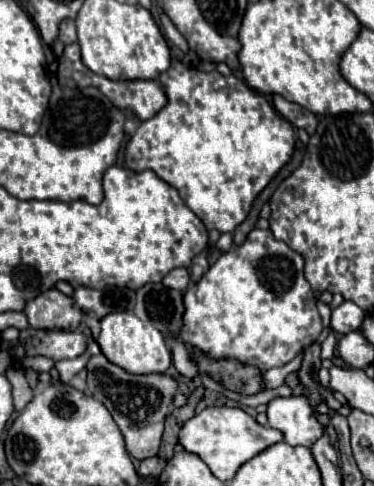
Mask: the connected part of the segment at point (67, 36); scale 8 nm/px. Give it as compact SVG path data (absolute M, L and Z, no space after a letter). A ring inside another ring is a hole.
M64 20L62 24L60 24L60 42L64 42L64 44L72 44L72 42L76 42L76 24L74 24L74 20Z

